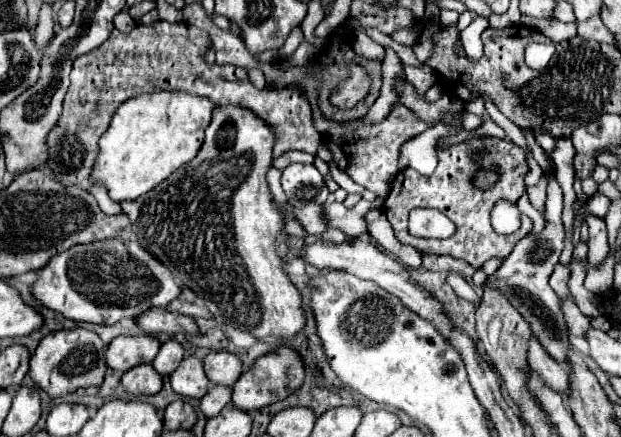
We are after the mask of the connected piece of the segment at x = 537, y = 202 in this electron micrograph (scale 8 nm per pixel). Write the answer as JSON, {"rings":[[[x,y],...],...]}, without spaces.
{"rings":[[[546,175],[542,177],[542,181],[540,181],[538,187],[528,189],[528,199],[530,199],[532,207],[534,207],[542,217],[546,217],[546,209],[544,209],[544,201],[546,201]]]}

